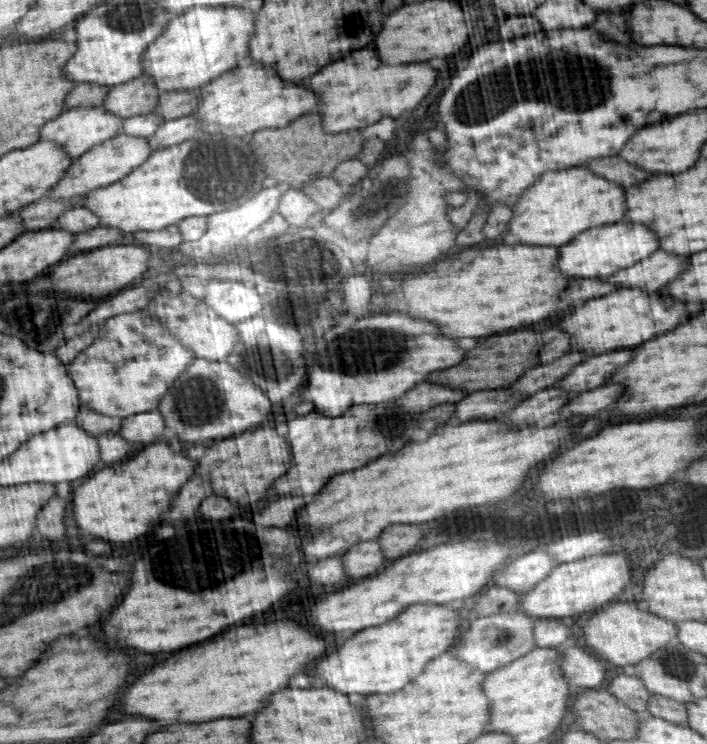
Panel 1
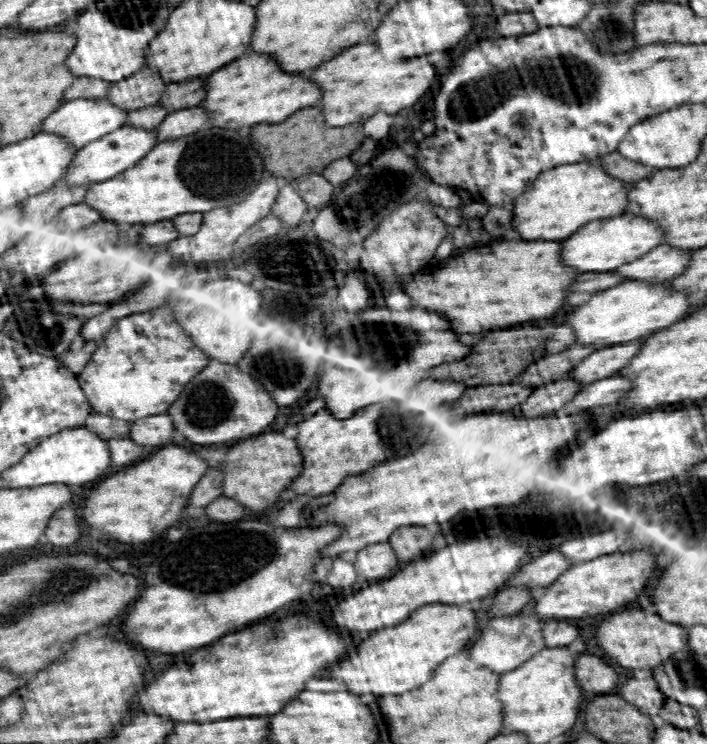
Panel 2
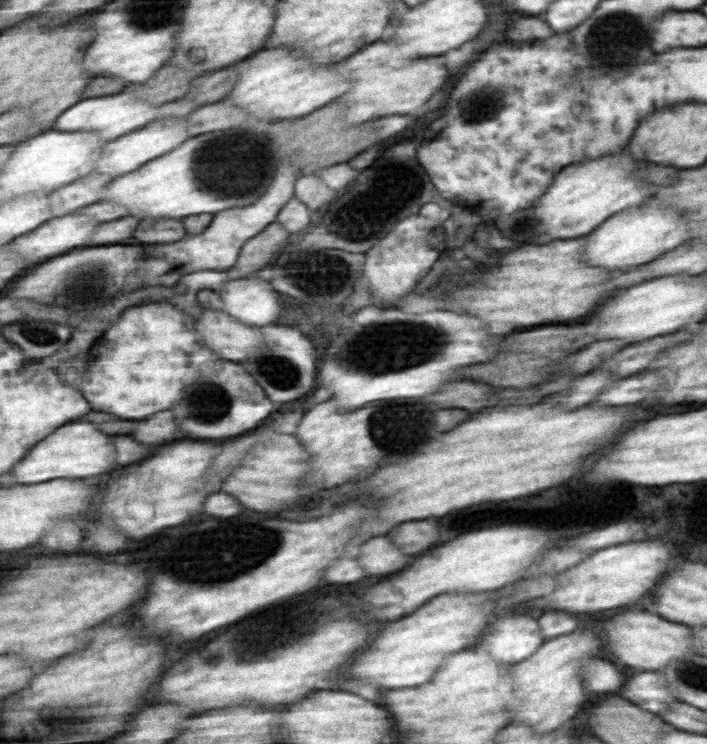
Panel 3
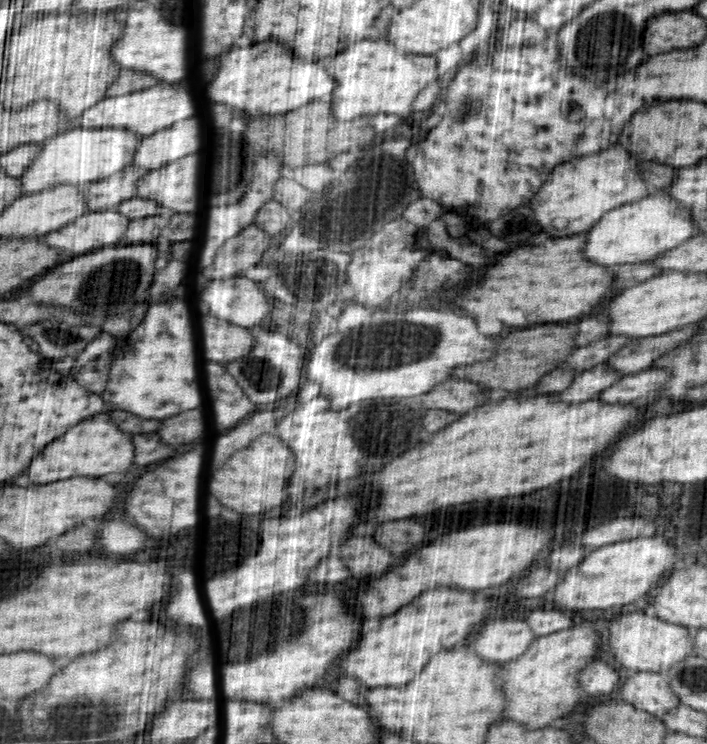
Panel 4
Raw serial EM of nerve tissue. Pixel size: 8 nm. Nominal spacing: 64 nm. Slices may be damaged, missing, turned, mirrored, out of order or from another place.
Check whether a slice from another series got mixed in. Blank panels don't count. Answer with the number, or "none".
none

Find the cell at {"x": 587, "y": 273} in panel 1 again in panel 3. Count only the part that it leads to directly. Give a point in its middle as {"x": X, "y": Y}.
{"x": 630, "y": 239}

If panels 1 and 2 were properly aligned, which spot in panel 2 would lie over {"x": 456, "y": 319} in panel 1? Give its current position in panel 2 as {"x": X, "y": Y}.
{"x": 450, "y": 316}

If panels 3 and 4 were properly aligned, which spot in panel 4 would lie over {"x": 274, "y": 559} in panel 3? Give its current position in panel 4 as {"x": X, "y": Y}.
{"x": 254, "y": 560}

